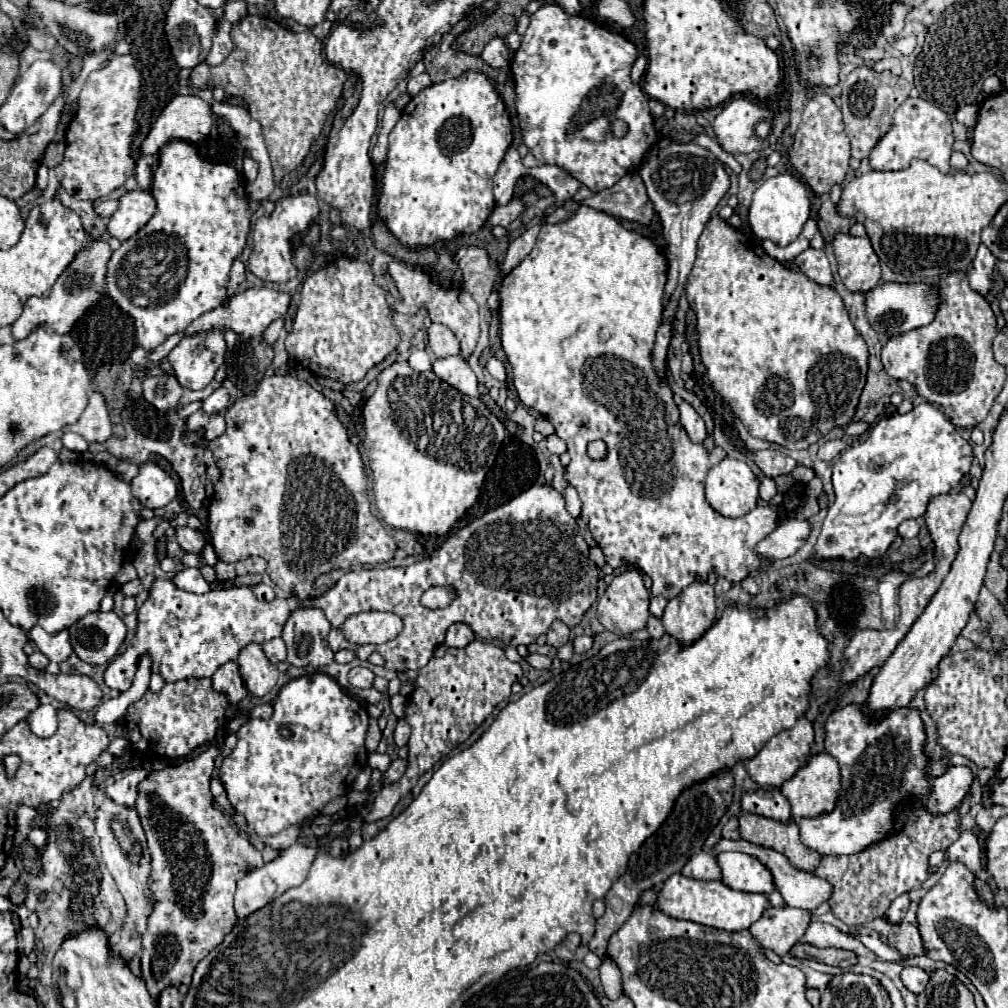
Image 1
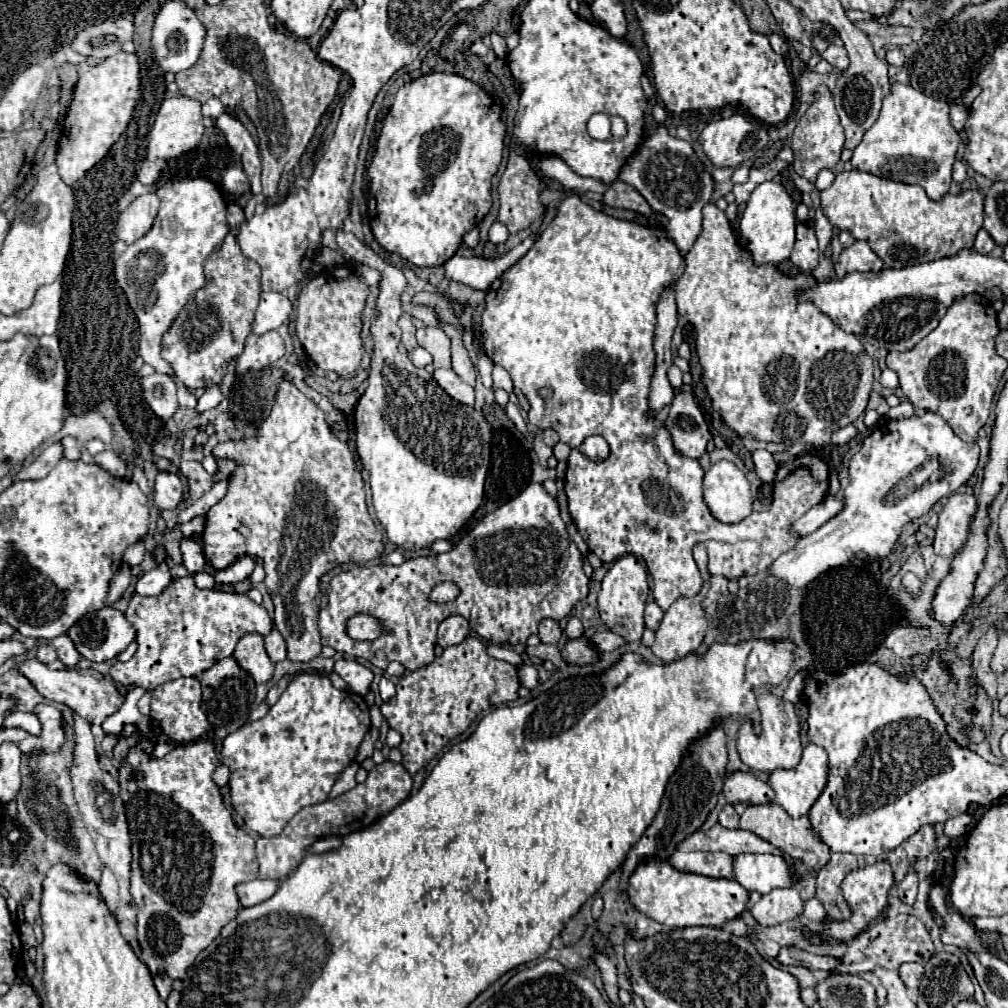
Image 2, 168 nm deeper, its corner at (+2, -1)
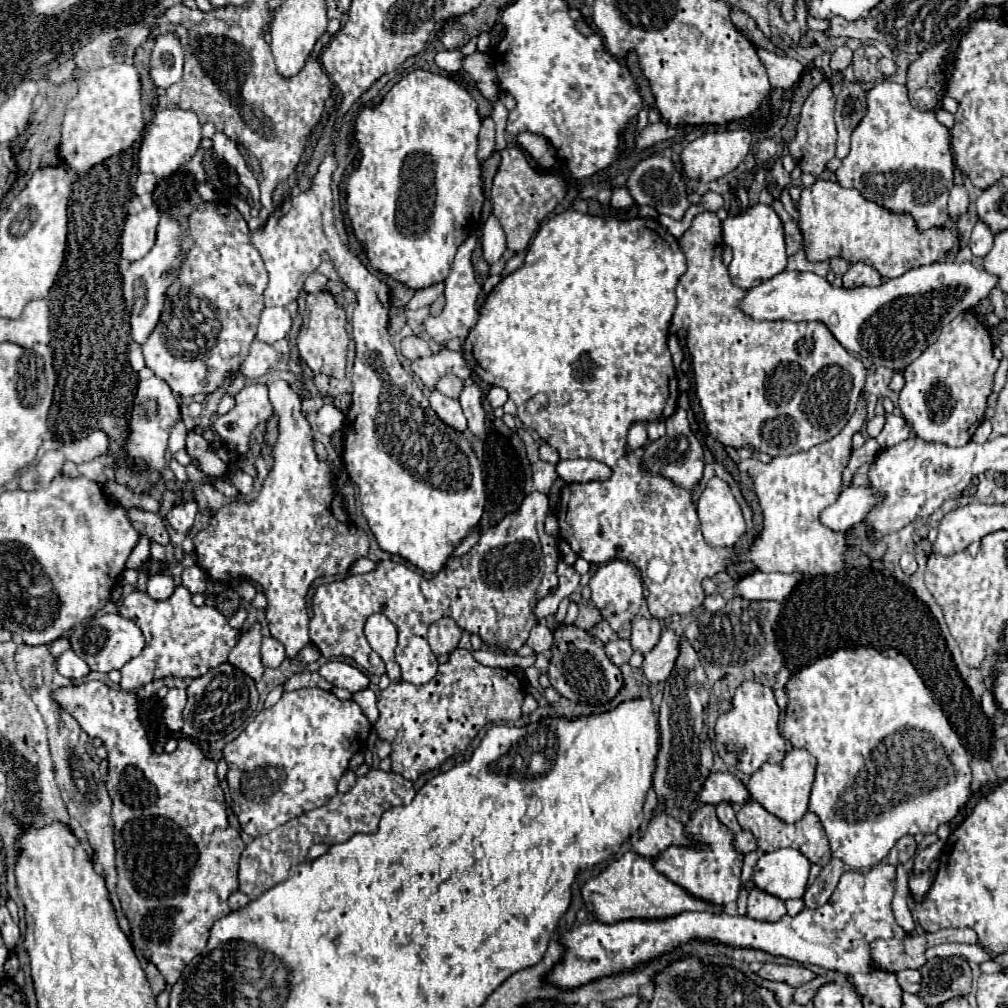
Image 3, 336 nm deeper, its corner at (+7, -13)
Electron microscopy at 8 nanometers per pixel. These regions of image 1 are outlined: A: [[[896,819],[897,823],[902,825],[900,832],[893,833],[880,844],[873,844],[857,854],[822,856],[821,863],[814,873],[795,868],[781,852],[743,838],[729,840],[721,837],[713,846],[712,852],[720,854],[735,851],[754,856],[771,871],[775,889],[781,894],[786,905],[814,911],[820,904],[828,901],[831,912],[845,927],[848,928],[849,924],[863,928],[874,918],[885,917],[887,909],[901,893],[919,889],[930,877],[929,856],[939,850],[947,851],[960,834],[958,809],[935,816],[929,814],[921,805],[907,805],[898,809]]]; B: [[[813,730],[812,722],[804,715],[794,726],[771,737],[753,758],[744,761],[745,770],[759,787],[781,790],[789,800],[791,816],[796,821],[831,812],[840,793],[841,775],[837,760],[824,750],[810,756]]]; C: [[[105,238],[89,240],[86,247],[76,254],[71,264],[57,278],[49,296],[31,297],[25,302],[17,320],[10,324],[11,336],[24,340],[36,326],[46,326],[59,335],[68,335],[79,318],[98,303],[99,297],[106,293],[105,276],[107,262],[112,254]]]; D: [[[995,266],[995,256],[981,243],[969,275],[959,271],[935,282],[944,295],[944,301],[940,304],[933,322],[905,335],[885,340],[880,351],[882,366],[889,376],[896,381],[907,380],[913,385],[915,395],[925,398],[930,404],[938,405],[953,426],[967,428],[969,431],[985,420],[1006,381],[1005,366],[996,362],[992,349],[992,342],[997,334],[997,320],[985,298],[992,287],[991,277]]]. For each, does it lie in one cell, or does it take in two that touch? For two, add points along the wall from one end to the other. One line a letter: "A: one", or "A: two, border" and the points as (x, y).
A: two, border (814, 872), (832, 888), (828, 900)
B: two, border (810, 756), (794, 773), (778, 787)
C: one
D: two, border (968, 275), (968, 285), (984, 297)

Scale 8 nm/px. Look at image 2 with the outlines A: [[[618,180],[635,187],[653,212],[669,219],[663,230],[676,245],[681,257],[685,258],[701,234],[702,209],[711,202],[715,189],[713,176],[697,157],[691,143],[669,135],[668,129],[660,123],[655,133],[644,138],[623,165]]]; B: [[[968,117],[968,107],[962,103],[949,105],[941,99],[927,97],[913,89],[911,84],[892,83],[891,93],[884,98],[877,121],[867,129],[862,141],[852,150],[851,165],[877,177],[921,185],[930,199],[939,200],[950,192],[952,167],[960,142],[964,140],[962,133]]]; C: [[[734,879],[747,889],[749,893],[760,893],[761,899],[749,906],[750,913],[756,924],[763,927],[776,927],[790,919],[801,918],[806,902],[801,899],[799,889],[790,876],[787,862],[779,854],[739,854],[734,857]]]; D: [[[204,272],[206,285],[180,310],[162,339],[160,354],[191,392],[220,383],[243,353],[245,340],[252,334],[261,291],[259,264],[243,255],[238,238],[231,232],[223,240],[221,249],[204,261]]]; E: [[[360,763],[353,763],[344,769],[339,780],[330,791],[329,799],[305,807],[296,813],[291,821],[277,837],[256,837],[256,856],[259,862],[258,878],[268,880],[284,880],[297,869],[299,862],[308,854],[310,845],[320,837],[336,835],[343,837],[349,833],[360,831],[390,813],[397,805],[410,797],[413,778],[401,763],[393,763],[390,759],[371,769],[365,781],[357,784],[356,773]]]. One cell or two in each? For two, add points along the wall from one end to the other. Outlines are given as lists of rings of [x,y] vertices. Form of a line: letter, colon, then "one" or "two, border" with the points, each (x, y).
A: one
B: two, border (950, 105), (949, 122), (961, 133)
C: two, border (794, 885), (773, 888), (761, 896)
D: one
E: two, border (357, 785), (343, 792), (329, 799)

